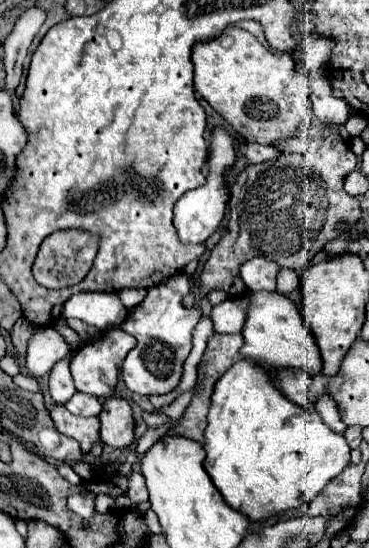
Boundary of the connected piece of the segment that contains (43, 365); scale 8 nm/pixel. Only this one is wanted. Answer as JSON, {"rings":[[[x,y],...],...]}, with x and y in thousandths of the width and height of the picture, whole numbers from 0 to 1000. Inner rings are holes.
{"rings":[[[149,597],[100,600],[79,619],[68,670],[89,688],[127,684],[144,666],[192,644],[192,630]]]}

